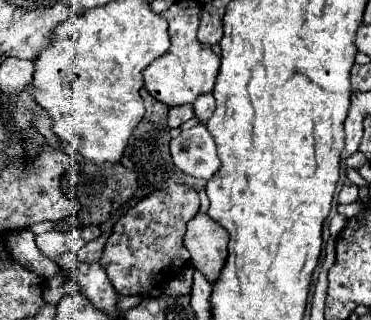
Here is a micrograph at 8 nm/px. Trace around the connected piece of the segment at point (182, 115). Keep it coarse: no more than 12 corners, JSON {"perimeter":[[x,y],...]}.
{"perimeter":[[194,106],[170,108],[168,126],[178,128],[194,118]]}

